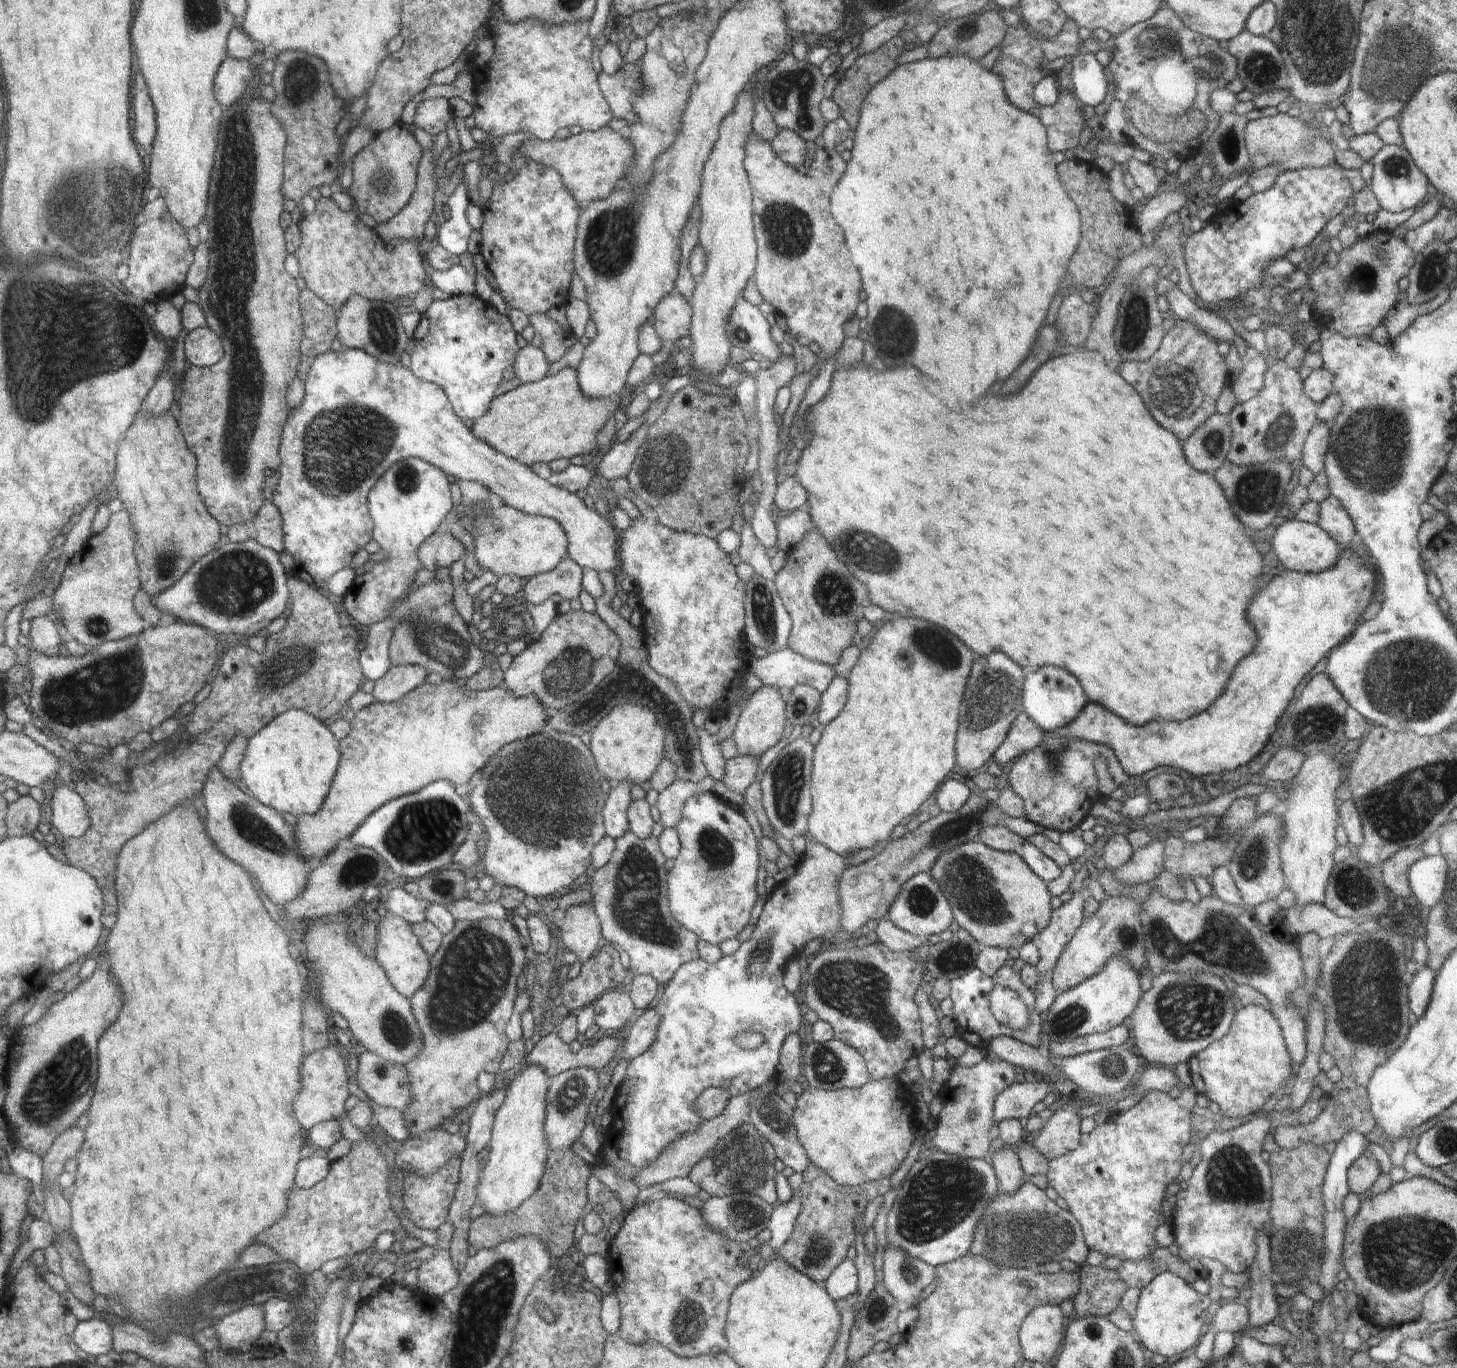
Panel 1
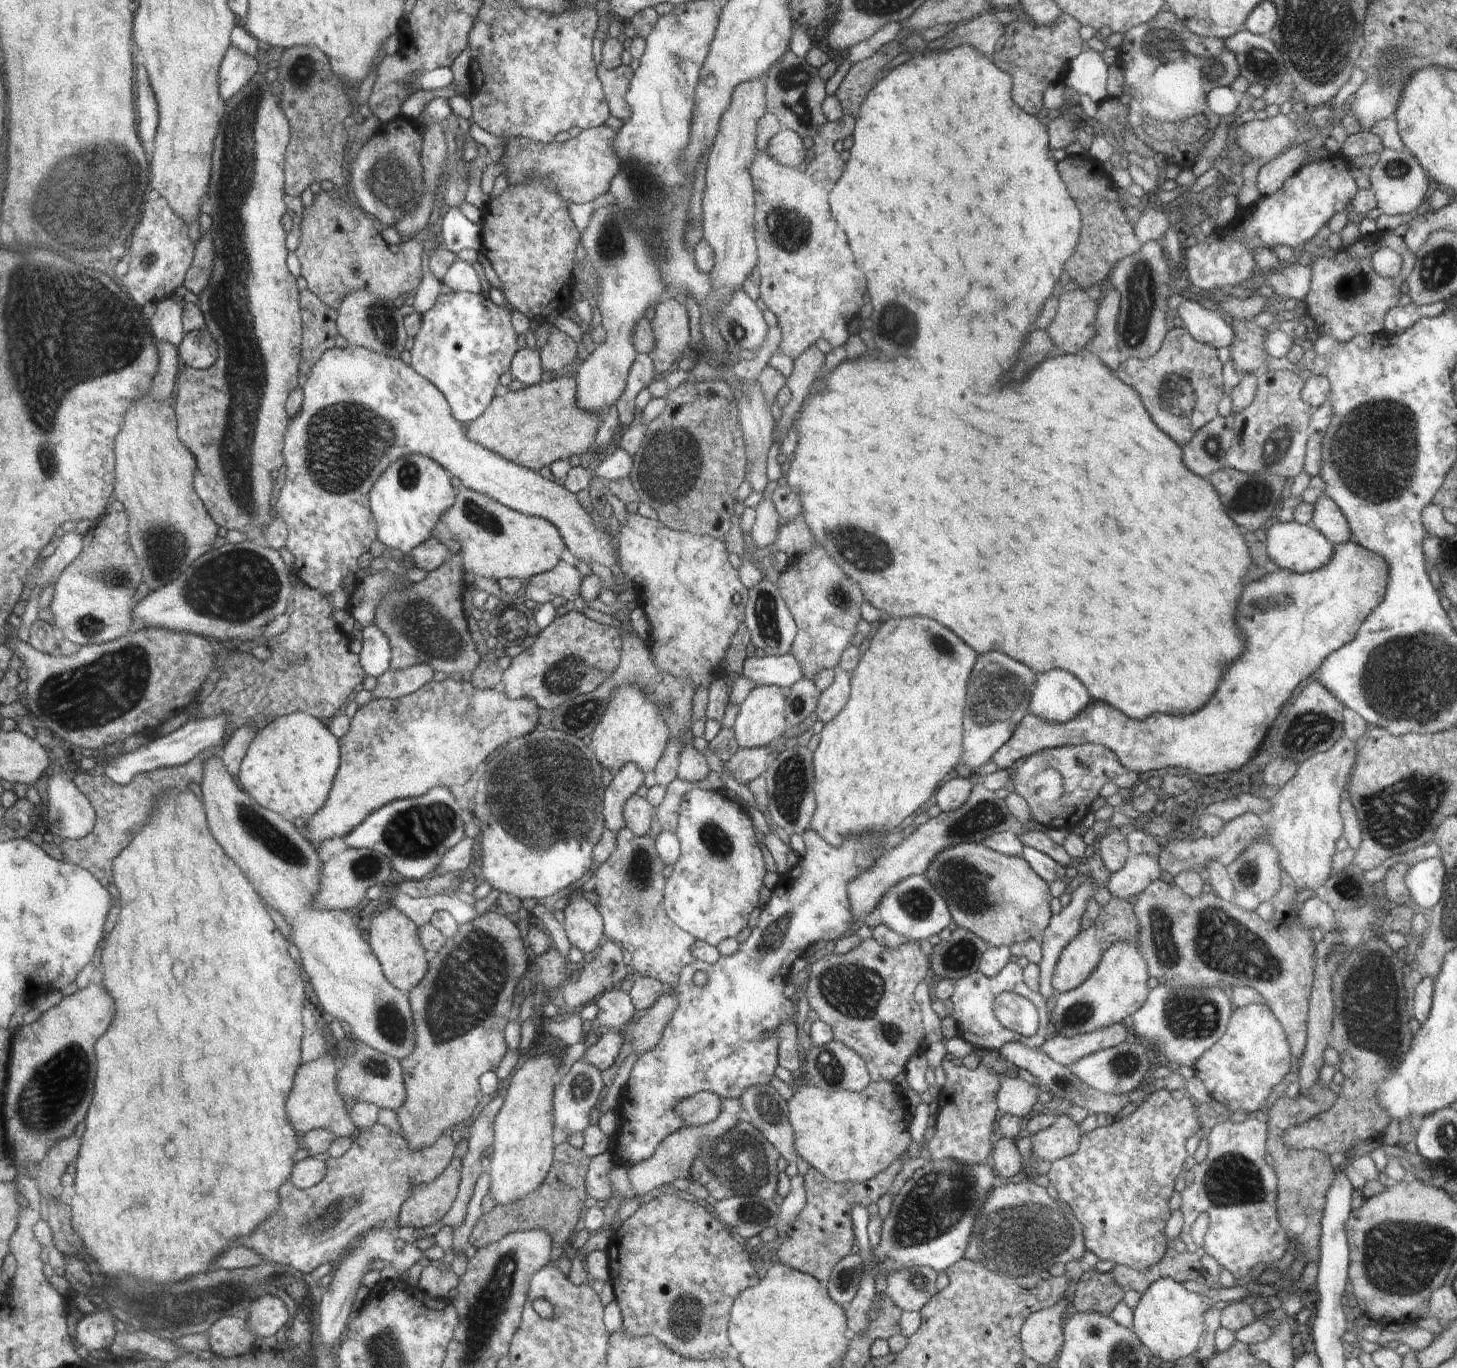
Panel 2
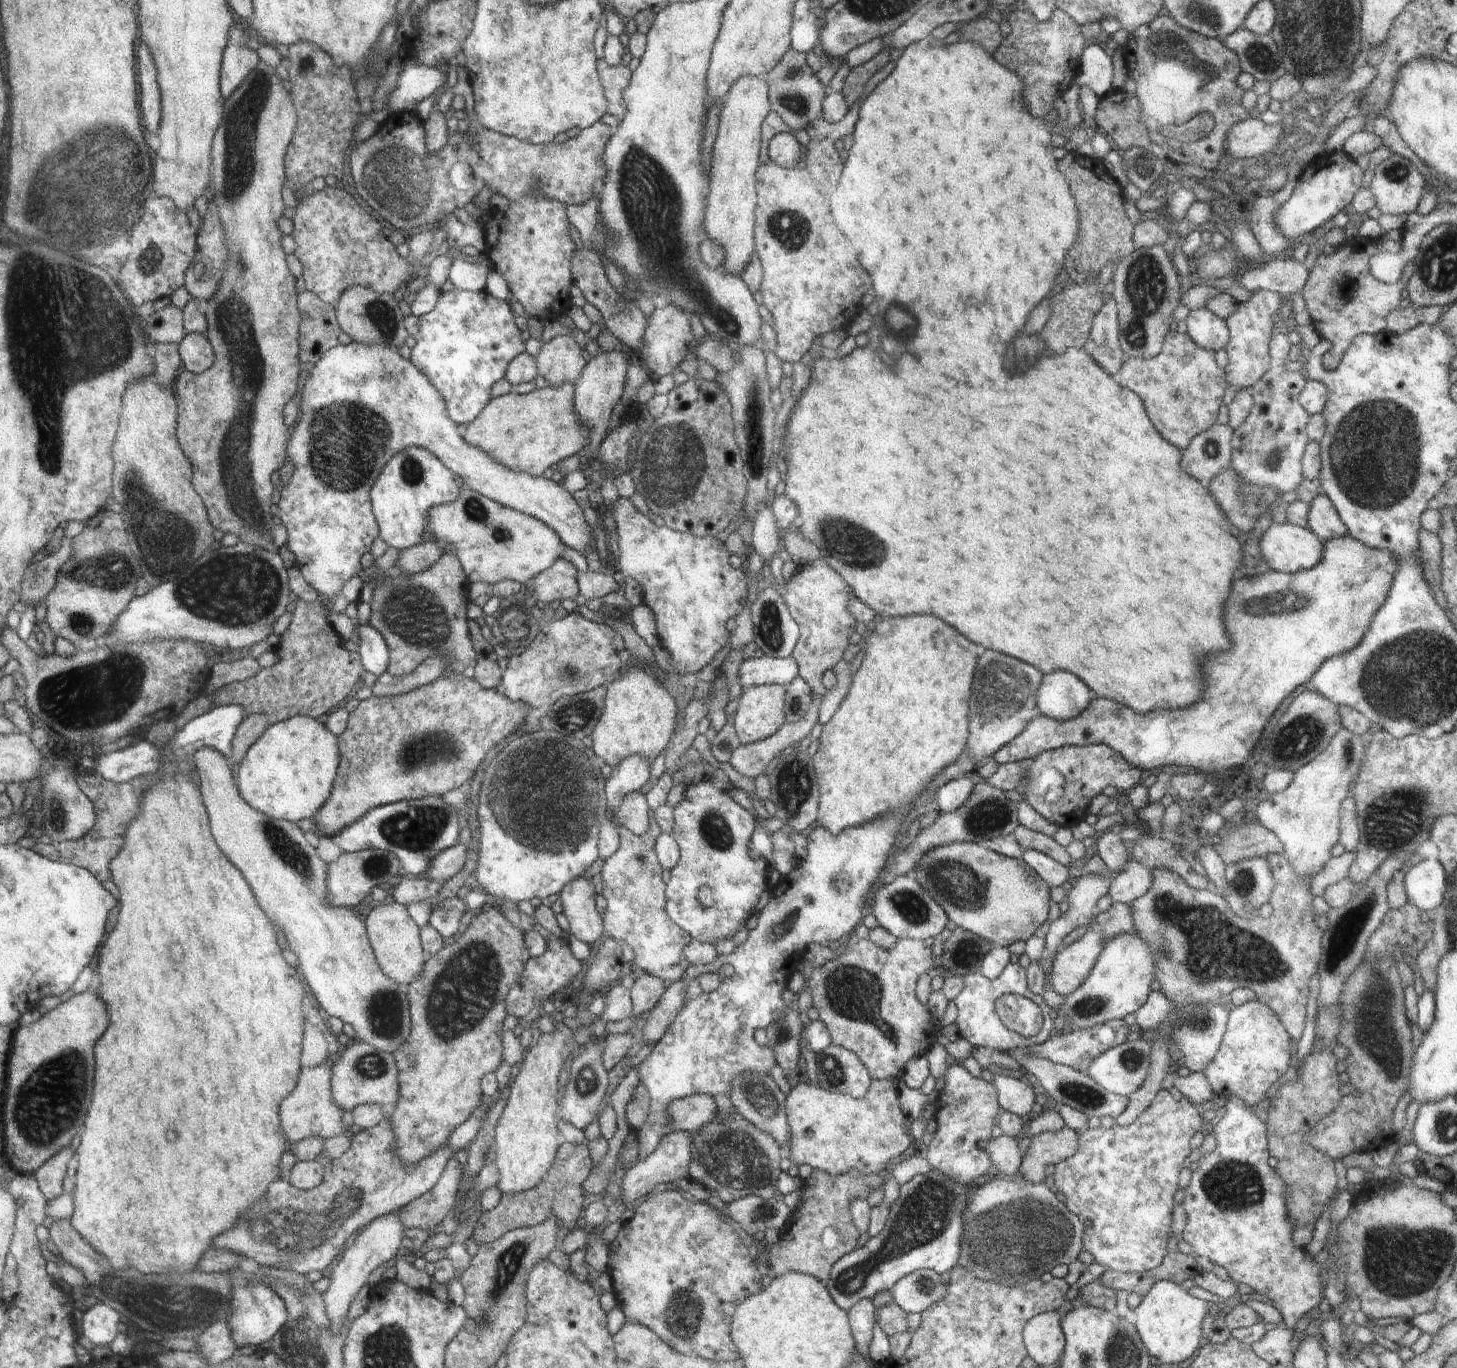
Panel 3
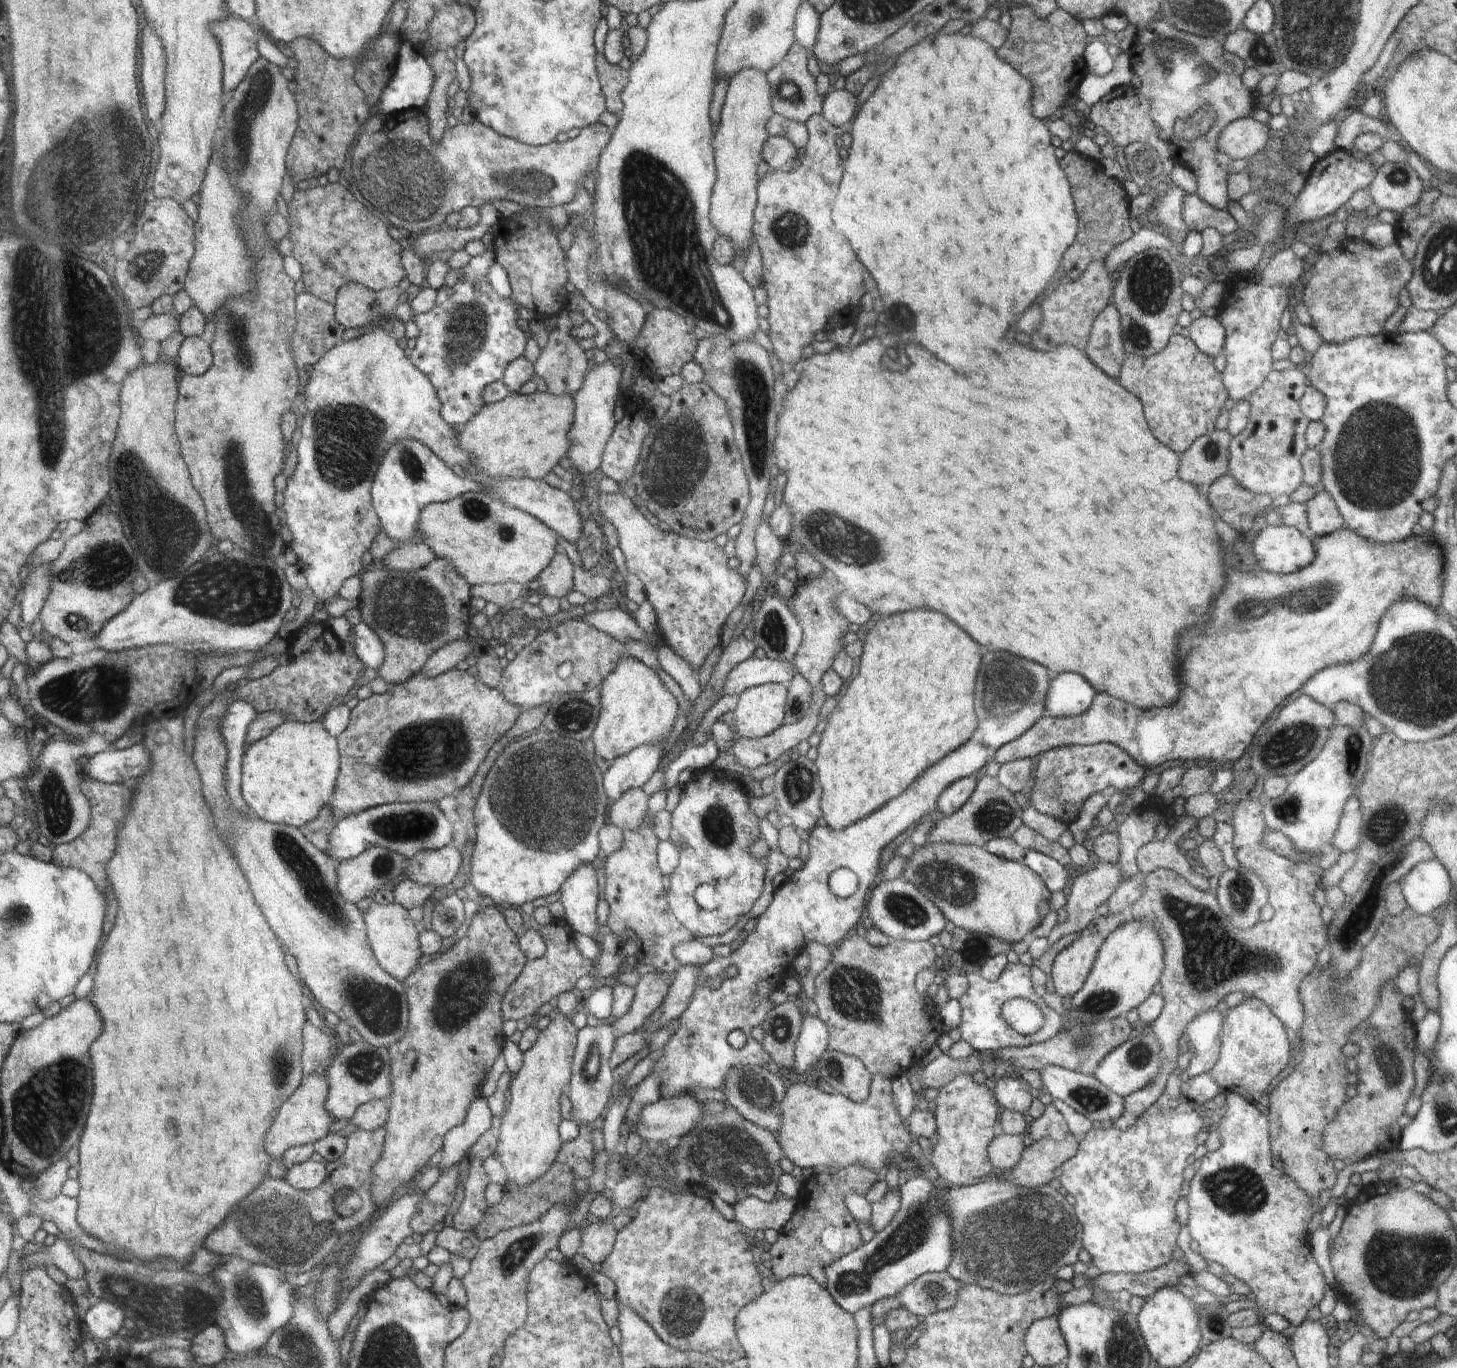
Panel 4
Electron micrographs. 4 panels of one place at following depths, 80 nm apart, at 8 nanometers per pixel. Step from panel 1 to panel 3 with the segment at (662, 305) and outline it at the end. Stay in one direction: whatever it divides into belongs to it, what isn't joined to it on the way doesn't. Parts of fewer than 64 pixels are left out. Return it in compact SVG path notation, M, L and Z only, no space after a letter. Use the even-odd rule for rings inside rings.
M666 305L664 308L650 308L647 311L647 330L644 338L646 338L646 346L642 348L642 356L652 376L659 378L662 375L674 374L678 364L686 358L688 344L694 340L694 334L690 330L684 311L674 305Z

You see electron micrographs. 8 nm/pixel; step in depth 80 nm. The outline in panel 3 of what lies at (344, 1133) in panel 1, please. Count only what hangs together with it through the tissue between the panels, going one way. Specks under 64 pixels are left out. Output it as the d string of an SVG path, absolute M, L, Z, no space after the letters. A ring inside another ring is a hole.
M332 1062L323 1063L314 1068L304 1068L304 1074L300 1076L295 1090L288 1095L288 1100L283 1099L280 1108L280 1122L288 1144L296 1145L306 1137L327 1139L346 1131L346 1128L342 1126L343 1110L334 1100L331 1064Z

